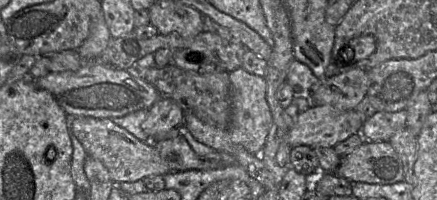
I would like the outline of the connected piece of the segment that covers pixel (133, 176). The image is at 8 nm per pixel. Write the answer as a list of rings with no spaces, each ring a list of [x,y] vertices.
[[[71,117],[71,128],[87,155],[102,162],[115,184],[135,182],[153,175],[164,176],[171,171],[151,141],[140,141],[110,118]]]

